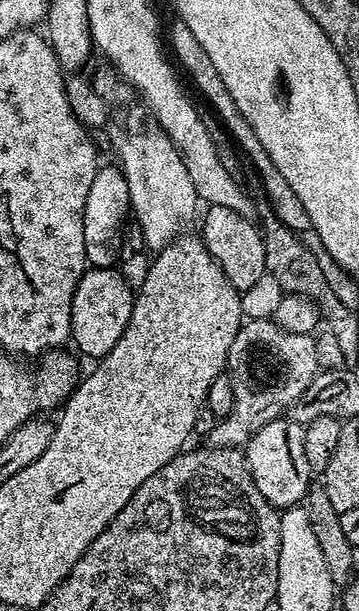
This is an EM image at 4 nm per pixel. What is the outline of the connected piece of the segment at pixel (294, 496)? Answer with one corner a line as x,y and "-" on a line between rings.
280,418
263,426
245,445
245,455
257,490
277,509
296,507
312,487
313,473
305,458
305,427
293,419

